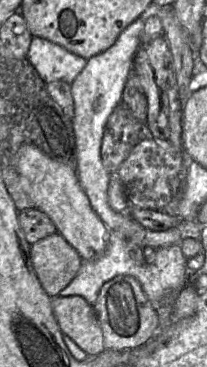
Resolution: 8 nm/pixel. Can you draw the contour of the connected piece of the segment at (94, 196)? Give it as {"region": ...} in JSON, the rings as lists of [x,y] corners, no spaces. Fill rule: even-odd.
{"region":[[[140,16],[127,26],[118,36],[115,43],[106,51],[89,58],[82,72],[71,83],[71,93],[74,102],[74,116],[72,125],[76,147],[76,171],[79,183],[86,193],[93,210],[105,223],[112,233],[119,233],[131,239],[137,244],[142,243],[146,233],[150,230],[145,229],[126,213],[114,211],[108,201],[108,187],[111,175],[105,169],[101,159],[101,145],[107,121],[116,106],[122,102],[122,95],[129,76],[132,74],[132,64],[134,56],[140,46],[140,36],[144,29],[145,20]]]}

